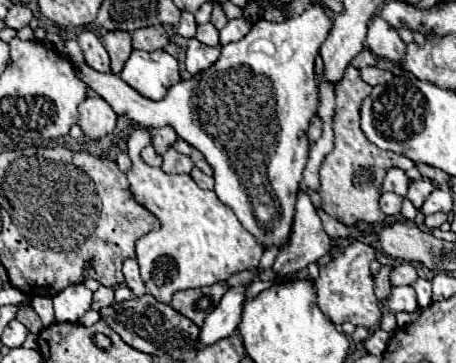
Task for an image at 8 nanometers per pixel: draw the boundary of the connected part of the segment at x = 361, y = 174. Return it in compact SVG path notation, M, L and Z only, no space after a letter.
M348 68L344 78L336 84L336 116L334 116L334 150L326 156L326 160L320 166L320 188L318 194L322 198L322 208L326 214L334 216L338 222L346 224L346 226L354 226L354 224L368 224L368 226L378 226L384 222L386 214L382 214L380 206L378 206L378 198L380 198L380 188L382 188L382 180L386 176L386 172L390 168L412 168L414 162L402 154L394 154L394 152L386 152L386 150L378 150L378 146L374 146L360 130L360 104L362 100L370 94L372 86L368 86L366 82L362 82L360 72L356 68Z

